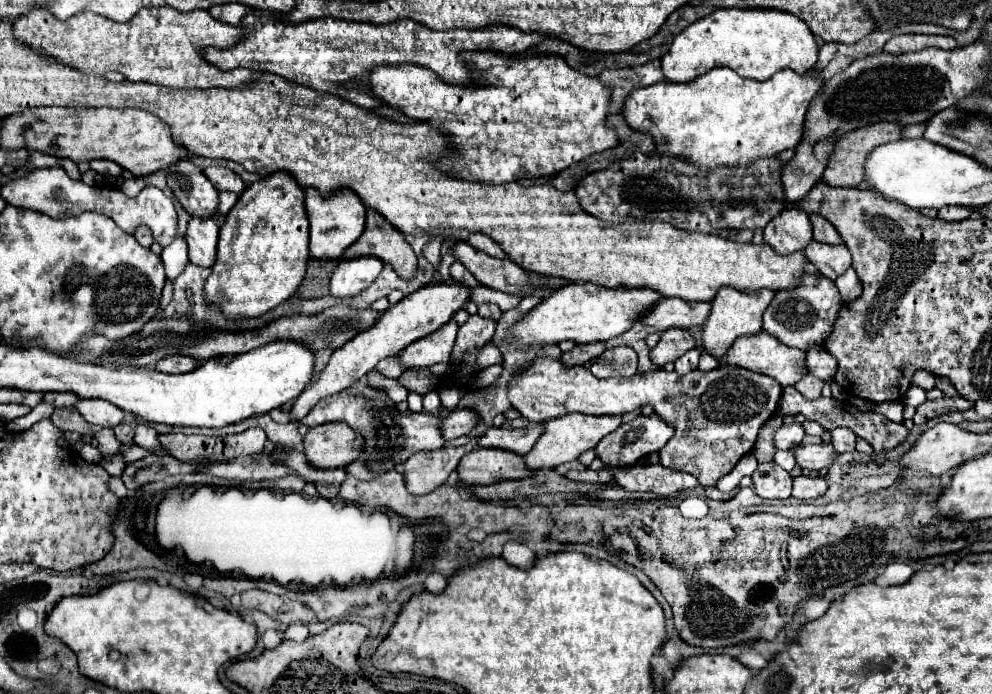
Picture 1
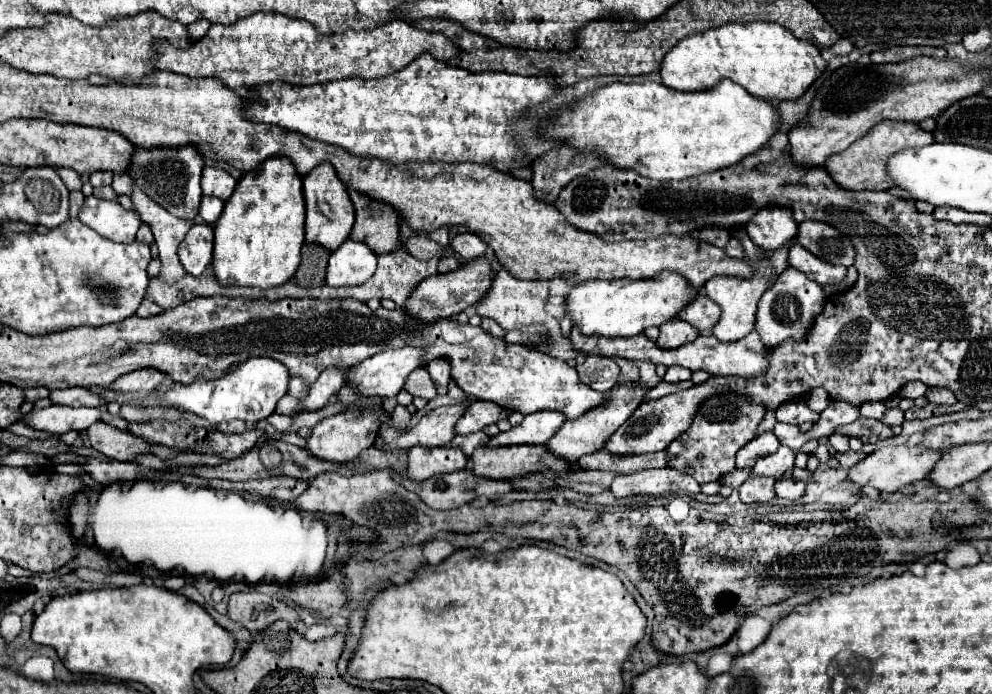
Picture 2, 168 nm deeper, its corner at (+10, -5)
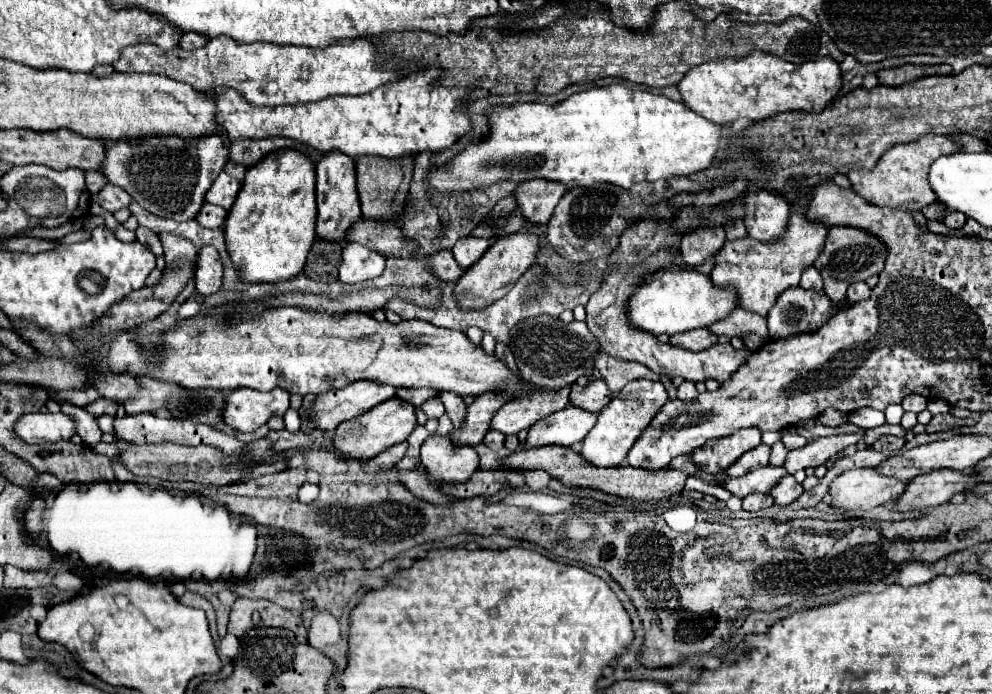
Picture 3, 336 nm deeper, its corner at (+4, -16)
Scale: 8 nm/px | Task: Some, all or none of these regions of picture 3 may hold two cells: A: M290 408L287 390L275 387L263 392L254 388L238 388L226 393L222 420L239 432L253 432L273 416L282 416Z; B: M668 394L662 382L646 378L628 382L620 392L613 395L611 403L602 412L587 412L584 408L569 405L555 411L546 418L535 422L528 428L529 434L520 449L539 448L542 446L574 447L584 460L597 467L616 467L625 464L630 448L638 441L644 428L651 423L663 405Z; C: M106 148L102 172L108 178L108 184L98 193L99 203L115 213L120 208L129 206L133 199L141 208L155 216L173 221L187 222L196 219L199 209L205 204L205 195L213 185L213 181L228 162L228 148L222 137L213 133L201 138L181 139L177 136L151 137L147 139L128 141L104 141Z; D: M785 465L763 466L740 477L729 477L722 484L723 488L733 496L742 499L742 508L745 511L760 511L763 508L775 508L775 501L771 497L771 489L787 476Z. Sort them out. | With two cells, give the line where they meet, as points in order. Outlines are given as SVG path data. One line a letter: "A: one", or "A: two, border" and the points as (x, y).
A: one
B: two, border (597, 413), (590, 430), (574, 447)
C: two, border (108, 183), (118, 185), (131, 199)
D: two, border (770, 493), (754, 492), (741, 498)

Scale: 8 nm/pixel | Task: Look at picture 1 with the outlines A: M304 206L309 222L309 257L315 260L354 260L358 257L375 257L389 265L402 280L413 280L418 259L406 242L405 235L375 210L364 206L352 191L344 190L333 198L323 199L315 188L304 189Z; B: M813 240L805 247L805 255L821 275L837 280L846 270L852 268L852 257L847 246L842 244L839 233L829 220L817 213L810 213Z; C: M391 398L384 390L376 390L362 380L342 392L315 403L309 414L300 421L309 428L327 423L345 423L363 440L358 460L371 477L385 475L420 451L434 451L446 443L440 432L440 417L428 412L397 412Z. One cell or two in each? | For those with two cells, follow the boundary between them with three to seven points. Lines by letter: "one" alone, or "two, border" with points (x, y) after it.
A: two, border (367, 208), (364, 230), (359, 238), (339, 256), (340, 258)
B: two, border (813, 240), (833, 244), (841, 243)
C: one

